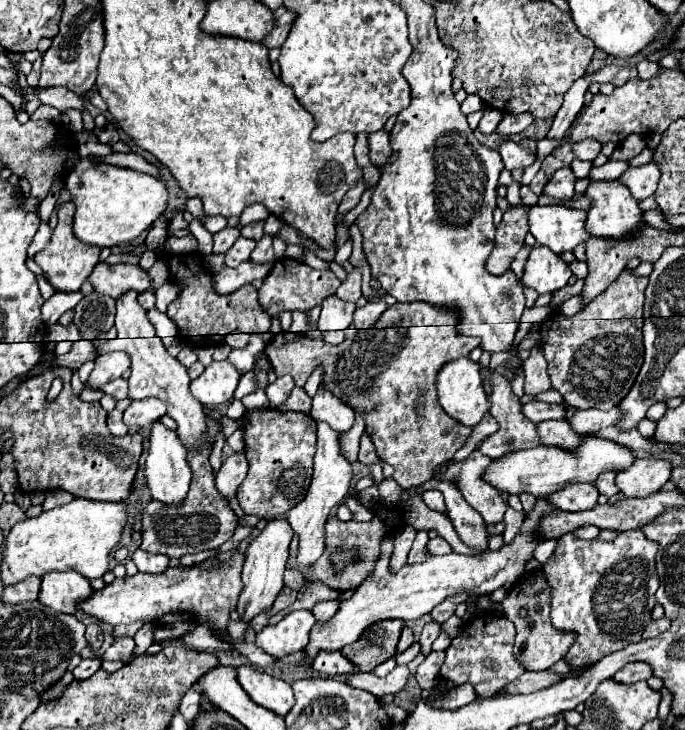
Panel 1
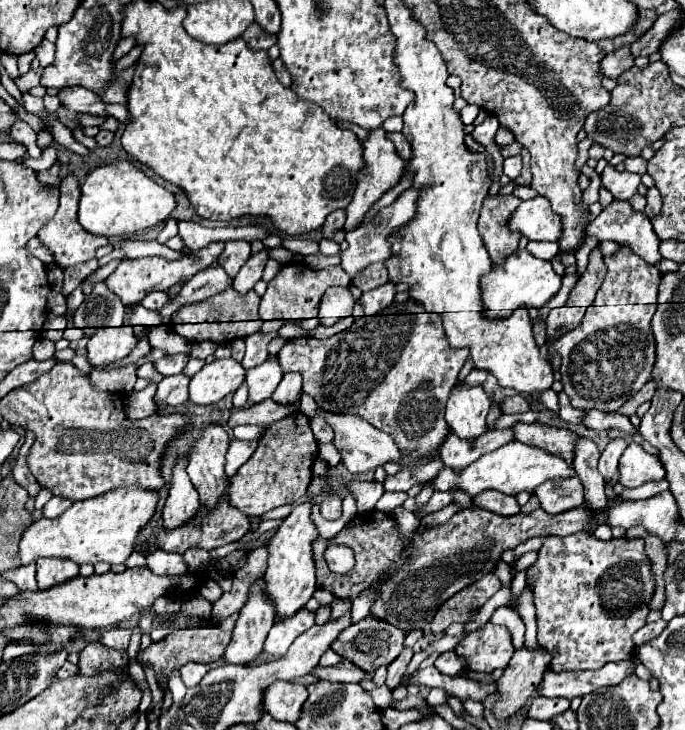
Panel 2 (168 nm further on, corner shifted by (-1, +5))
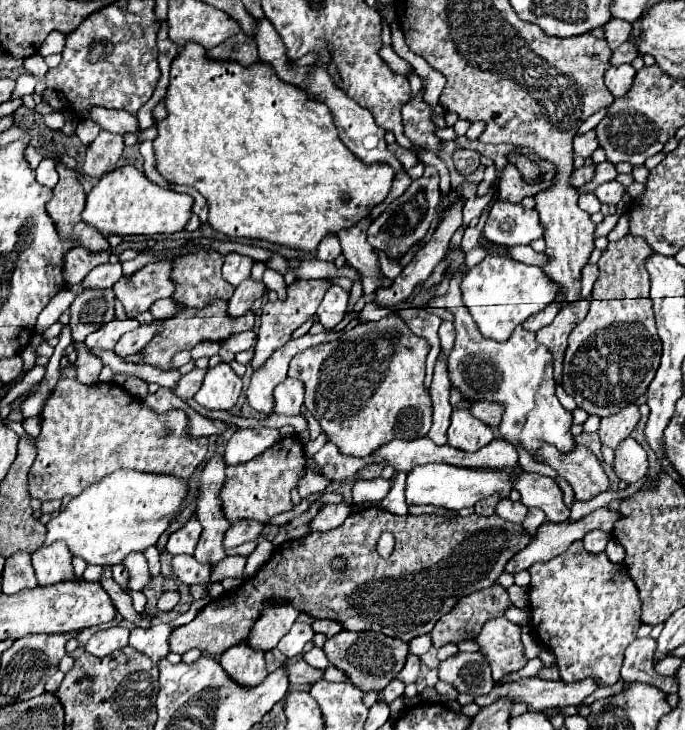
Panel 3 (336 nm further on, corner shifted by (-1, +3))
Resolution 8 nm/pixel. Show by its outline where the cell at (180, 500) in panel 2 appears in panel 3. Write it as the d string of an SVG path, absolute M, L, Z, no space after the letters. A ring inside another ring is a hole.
M191 515L181 529L173 531L169 535L169 541L165 545L165 549L171 553L171 555L179 555L179 553L189 553L193 555L195 551L195 545L199 541L199 535L201 535L201 525L199 525L199 519L195 515Z

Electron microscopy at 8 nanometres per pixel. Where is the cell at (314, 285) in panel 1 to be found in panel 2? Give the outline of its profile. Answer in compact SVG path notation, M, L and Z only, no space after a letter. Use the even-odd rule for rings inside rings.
M289 263L283 265L281 271L277 273L277 277L269 283L267 293L261 297L261 307L259 307L259 317L263 321L267 319L311 319L317 317L317 309L319 309L319 301L323 297L323 293L331 287L331 285L351 285L351 277L339 267L327 267L321 271L309 269L303 263Z

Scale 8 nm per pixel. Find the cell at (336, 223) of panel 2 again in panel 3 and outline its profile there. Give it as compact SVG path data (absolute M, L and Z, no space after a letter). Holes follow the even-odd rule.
M331 233L331 237L325 237L317 247L317 259L323 259L323 261L335 261L339 253L341 253L341 245L335 233Z

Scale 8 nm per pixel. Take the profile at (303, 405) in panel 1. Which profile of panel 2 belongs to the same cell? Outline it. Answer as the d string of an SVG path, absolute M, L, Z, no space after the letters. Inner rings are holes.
M267 399L259 405L251 405L251 407L243 407L231 413L229 417L229 427L235 425L259 425L259 427L269 427L271 423L287 417L289 411L287 407L279 407L279 403Z

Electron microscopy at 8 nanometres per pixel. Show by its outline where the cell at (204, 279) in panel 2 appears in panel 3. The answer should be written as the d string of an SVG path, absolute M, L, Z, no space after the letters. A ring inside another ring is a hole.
M153 321L147 325L139 325L139 329L135 329L135 331L125 333L119 339L119 343L115 345L115 353L121 357L127 357L127 355L143 351L145 345L151 341L151 337L155 337L155 333L159 331L159 325L161 325L161 321Z

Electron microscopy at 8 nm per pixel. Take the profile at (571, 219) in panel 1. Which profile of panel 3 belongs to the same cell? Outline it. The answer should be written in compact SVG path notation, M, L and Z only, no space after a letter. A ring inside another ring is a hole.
M495 201L483 233L489 241L501 245L529 245L543 237L543 225L537 209L525 209L523 205Z

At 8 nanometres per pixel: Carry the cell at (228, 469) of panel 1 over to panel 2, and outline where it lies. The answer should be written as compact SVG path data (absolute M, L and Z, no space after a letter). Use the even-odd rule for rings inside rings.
M239 439L229 441L229 449L225 455L225 471L229 477L255 453L257 445L259 445L257 441L239 441Z

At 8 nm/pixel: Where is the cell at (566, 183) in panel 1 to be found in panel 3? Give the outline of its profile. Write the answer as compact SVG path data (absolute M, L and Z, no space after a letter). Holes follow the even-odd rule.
M591 129L589 133L585 133L585 135L577 135L577 137L575 137L575 155L583 157L583 159L591 157L591 153L593 153L597 147L599 147L599 143L597 143L597 135L595 135L593 129Z

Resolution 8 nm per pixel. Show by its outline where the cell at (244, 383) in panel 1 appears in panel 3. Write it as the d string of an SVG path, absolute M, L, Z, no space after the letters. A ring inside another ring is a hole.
M323 331L319 335L303 335L299 339L291 339L287 345L283 345L281 349L277 349L271 355L271 361L267 361L267 365L263 365L263 369L253 369L251 371L251 383L247 387L247 401L255 411L261 411L265 415L271 415L273 409L273 389L287 377L287 367L289 361L313 347L319 345L323 341L333 341L339 337L339 331Z

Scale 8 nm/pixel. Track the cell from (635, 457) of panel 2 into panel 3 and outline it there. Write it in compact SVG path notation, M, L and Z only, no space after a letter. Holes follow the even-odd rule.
M625 439L615 449L615 473L627 483L637 483L647 477L649 461L645 449L635 439Z

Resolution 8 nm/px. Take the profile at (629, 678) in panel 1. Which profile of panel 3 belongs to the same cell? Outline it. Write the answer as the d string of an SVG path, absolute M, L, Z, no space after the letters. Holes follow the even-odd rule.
M527 677L513 683L495 685L491 693L475 697L479 707L487 707L495 701L495 697L513 697L517 701L529 703L529 707L543 711L547 707L567 707L583 703L599 685L595 681L543 681L539 677Z

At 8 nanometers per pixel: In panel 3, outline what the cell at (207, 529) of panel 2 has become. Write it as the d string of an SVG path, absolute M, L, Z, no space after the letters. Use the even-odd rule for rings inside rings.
M235 521L227 529L227 537L223 541L223 547L231 549L241 543L253 541L261 531L263 531L263 525L259 525L259 521Z

